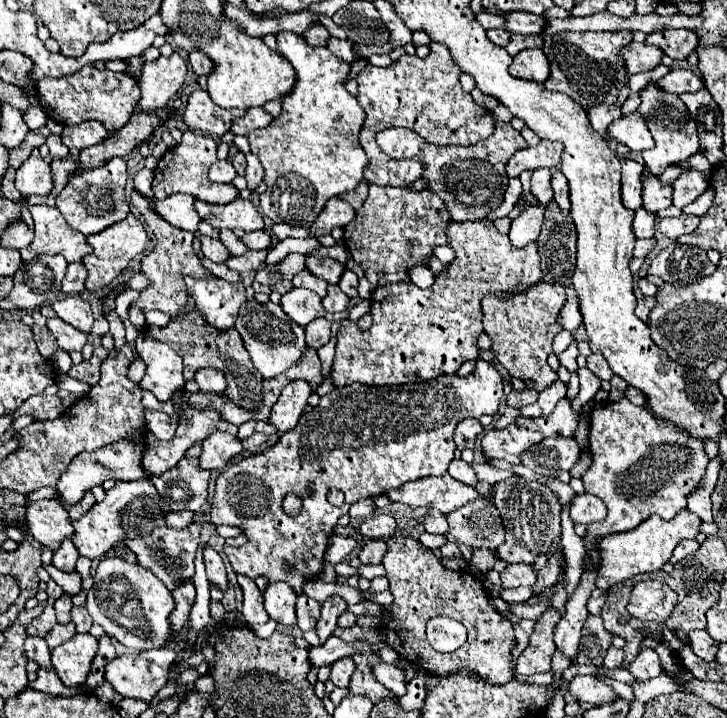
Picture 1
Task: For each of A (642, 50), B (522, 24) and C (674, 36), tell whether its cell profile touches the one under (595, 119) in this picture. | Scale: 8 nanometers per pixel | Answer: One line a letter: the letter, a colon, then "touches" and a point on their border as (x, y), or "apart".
A: apart
B: apart
C: apart

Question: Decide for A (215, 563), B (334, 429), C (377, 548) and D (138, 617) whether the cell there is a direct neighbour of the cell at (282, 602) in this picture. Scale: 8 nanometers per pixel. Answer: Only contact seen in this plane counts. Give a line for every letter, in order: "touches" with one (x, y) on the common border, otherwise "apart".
A: apart
B: touches (285, 583)
C: apart
D: apart

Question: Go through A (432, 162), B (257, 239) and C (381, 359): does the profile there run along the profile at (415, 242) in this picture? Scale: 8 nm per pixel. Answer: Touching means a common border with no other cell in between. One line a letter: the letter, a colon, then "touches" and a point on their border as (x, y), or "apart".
A: touches (443, 201)
B: apart
C: touches (393, 283)

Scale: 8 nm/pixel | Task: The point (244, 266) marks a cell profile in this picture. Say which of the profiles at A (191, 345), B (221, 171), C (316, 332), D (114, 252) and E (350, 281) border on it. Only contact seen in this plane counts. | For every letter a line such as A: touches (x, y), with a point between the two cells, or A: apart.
A: apart
B: apart
C: apart
D: apart
E: apart

